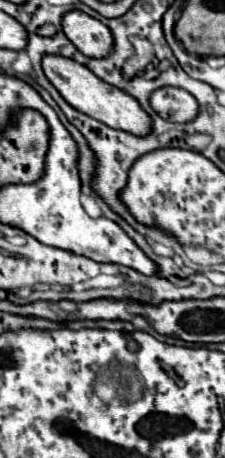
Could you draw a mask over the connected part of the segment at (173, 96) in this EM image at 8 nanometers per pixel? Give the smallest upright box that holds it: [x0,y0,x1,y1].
[150,87,198,123]

